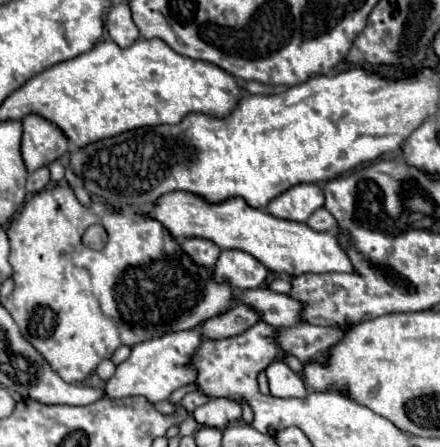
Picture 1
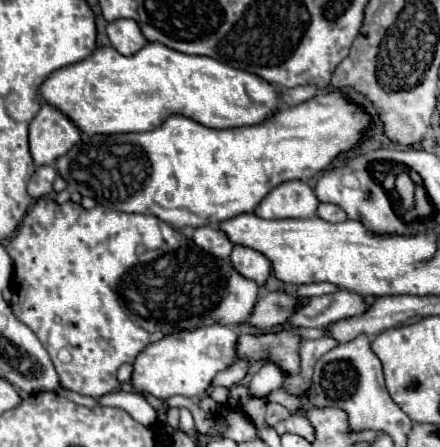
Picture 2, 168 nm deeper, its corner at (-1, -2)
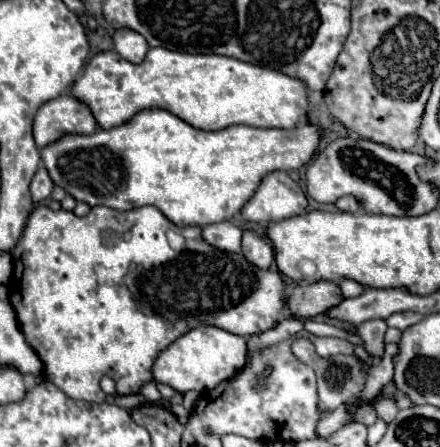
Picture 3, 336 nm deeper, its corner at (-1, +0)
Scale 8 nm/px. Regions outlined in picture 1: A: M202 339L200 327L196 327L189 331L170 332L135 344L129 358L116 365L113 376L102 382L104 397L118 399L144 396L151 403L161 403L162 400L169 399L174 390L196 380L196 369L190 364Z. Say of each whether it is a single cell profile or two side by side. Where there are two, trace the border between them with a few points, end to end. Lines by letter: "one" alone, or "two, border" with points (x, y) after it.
A: one

